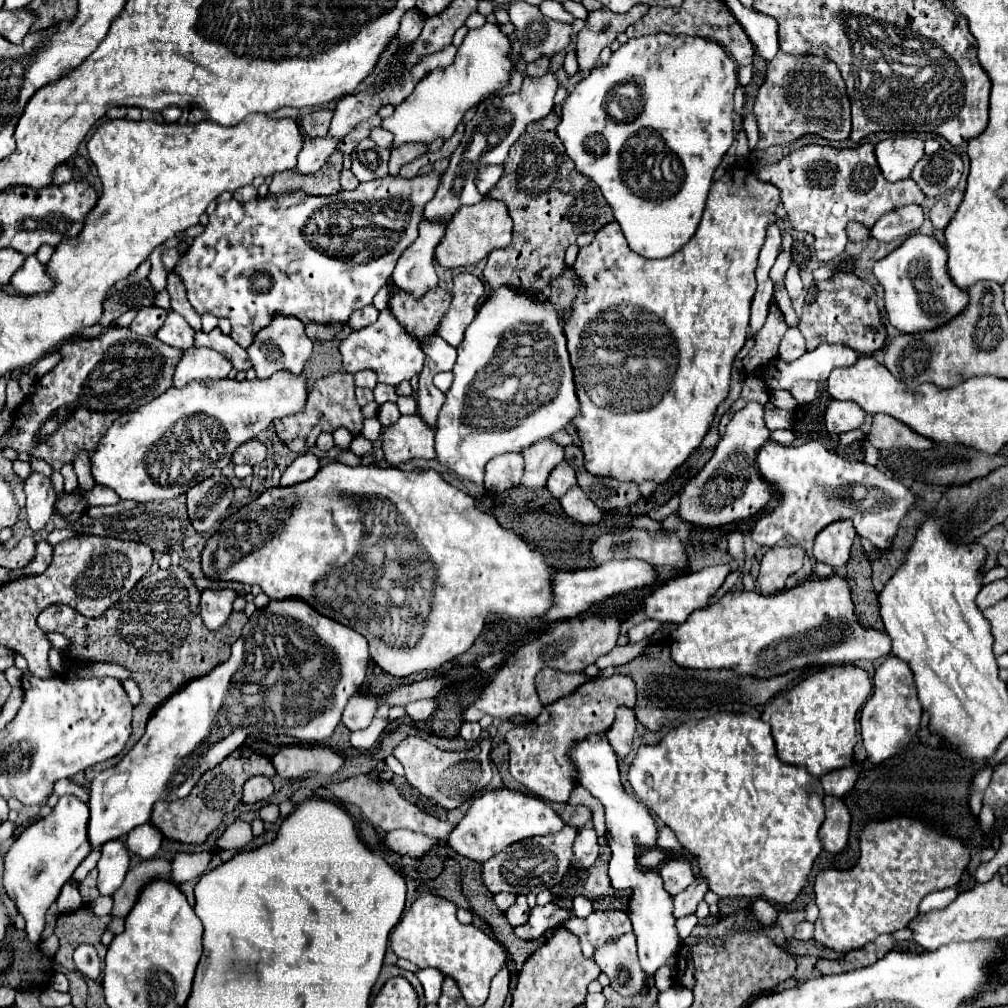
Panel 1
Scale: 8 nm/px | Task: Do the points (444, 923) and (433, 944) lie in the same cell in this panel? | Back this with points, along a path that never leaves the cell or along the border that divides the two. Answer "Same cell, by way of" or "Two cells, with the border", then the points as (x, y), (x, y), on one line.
Same cell, by way of (432, 932)

